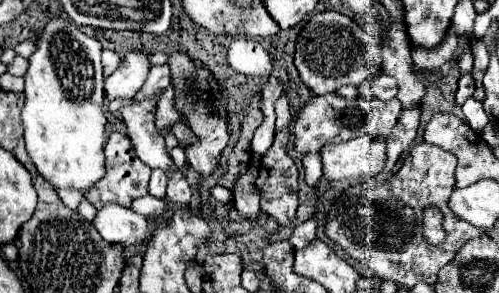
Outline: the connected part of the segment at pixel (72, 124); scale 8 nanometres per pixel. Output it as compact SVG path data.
M52 18L44 32L38 38L38 50L30 56L26 80L26 104L22 108L22 124L24 124L24 142L28 156L32 158L38 174L46 182L50 182L56 190L74 188L82 194L88 192L100 178L106 174L104 166L104 136L108 116L104 110L104 74L100 64L102 46L96 38L84 34L74 22L64 18Z

